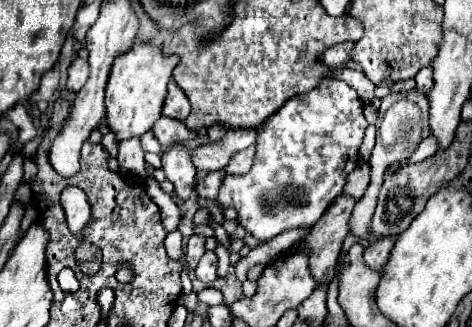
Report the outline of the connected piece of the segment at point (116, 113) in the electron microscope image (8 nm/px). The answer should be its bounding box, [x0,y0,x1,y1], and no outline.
[106,42,180,142]

